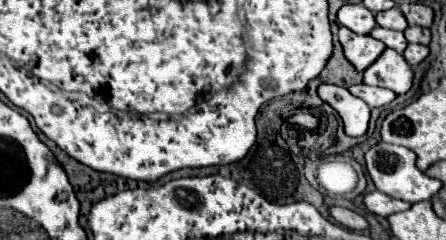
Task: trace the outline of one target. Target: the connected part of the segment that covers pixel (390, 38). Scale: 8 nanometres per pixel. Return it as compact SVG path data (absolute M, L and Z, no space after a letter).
M376 26L370 34L376 36L378 40L382 40L386 46L390 46L390 48L396 50L396 52L404 52L404 48L406 48L406 44L408 44L406 38L404 38L404 34L402 34L402 32L396 32L396 30L386 30L386 28Z

